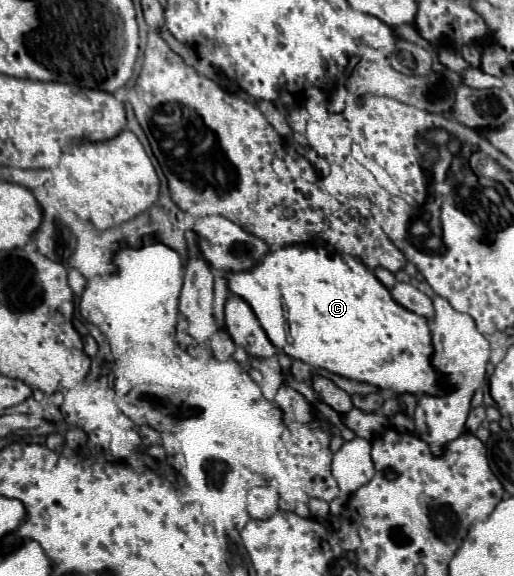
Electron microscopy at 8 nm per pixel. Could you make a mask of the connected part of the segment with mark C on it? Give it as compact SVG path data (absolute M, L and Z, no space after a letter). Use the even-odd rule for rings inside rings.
M287 245L287 247L281 247L277 251L271 251L267 253L261 263L257 263L253 269L247 269L247 271L229 271L225 273L225 279L227 279L227 287L233 295L241 297L243 301L247 301L255 313L255 317L259 319L259 325L263 327L265 335L269 337L269 341L281 349L287 357L291 359L299 359L303 363L309 363L309 365L315 365L319 369L325 369L329 373L335 373L335 375L341 375L341 377L347 377L347 379L355 379L355 381L365 381L365 383L371 383L379 389L393 389L395 393L427 393L427 395L439 395L441 393L441 385L437 383L439 375L437 371L431 367L429 363L429 357L433 353L433 347L431 347L431 337L429 337L429 329L427 329L427 323L423 317L407 311L405 307L401 307L399 303L393 301L391 293L385 289L385 285L381 285L377 281L377 277L357 259L349 257L349 255L343 255L343 261L341 261L341 255L339 253L333 253L325 247L301 247L301 245Z

